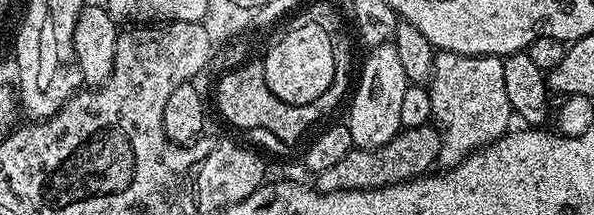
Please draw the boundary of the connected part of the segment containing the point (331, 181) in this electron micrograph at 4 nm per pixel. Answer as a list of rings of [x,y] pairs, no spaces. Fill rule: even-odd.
[[[433,124],[402,129],[383,149],[367,151],[357,147],[350,150],[336,167],[318,173],[314,179],[315,188],[322,193],[337,193],[352,189],[372,189],[404,181],[415,175],[422,175],[437,162],[442,146],[441,132]],[[316,181],[316,182],[315,182]]]

